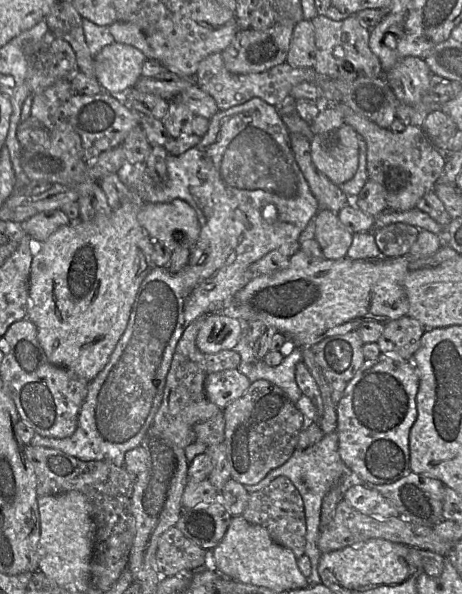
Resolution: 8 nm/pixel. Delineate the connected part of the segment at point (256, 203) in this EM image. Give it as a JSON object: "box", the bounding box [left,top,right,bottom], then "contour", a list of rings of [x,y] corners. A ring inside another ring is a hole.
{"box":[31,98,320,467],"contour":[[[252,98],[249,101],[231,107],[226,110],[219,110],[211,119],[209,119],[209,128],[207,133],[201,137],[201,141],[193,148],[187,150],[181,155],[168,155],[166,159],[168,179],[164,185],[159,185],[150,177],[146,163],[138,162],[131,164],[125,161],[124,165],[116,173],[120,180],[131,190],[137,193],[146,203],[167,203],[174,199],[186,201],[196,212],[200,224],[200,234],[196,244],[190,249],[188,264],[178,273],[171,273],[166,267],[154,266],[143,279],[133,303],[127,327],[119,339],[114,351],[112,352],[104,369],[88,384],[88,393],[81,406],[77,428],[73,435],[67,438],[50,438],[44,437],[37,433],[34,434],[31,444],[48,448],[59,449],[62,452],[76,457],[82,461],[107,460],[118,467],[124,466],[125,453],[131,449],[140,446],[140,443],[148,429],[153,425],[154,417],[161,405],[164,389],[166,385],[167,374],[171,361],[184,330],[187,326],[202,315],[212,313],[231,313],[234,297],[251,279],[255,276],[250,271],[250,266],[257,260],[264,257],[273,250],[278,250],[286,256],[291,256],[297,250],[300,250],[298,239],[308,223],[315,218],[320,211],[316,198],[310,191],[290,147],[290,132],[285,123],[278,115],[276,108],[260,98]],[[267,204],[273,204],[277,210],[277,217],[274,221],[264,219],[262,215],[263,207]]]}

